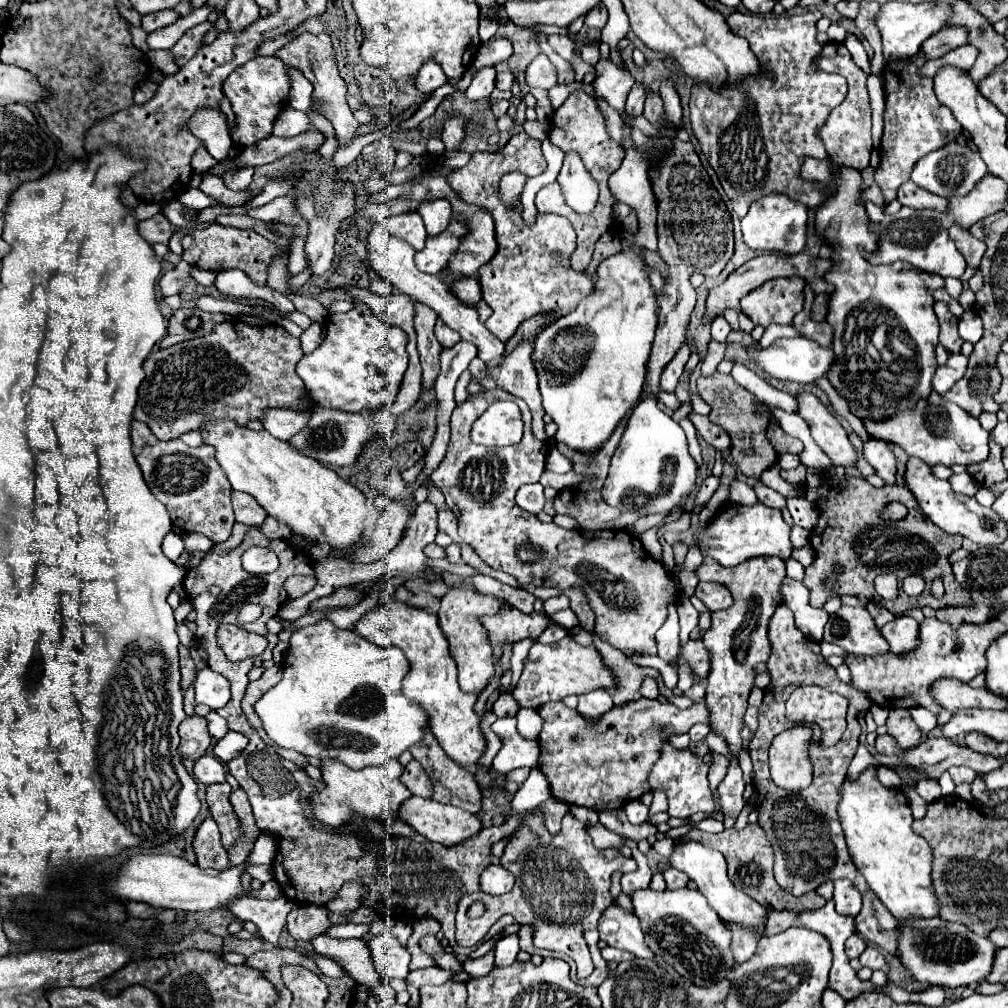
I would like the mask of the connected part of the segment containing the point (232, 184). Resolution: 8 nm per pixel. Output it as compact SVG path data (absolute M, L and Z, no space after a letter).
M245 168L245 170L239 170L239 172L229 172L223 176L225 184L229 190L235 190L235 192L243 192L249 188L251 180L253 180L253 168Z

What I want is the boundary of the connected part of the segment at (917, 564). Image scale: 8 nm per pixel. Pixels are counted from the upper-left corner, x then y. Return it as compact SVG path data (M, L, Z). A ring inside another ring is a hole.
M847 476L847 488L841 490L841 484L821 484L817 488L817 510L819 518L815 528L811 530L811 546L815 548L815 562L805 568L803 584L811 592L811 606L821 608L827 600L827 594L823 590L823 578L831 572L833 564L841 564L845 570L835 586L837 594L853 594L853 596L865 596L871 602L879 602L885 606L891 614L901 614L907 608L941 608L955 602L955 588L951 566L947 562L949 554L961 548L961 536L951 536L943 532L941 528L935 528L931 520L919 512L919 506L915 504L915 498L903 488L903 486L883 486L875 488L867 484L863 478ZM889 502L901 502L907 506L907 516L901 520L883 520L881 512ZM883 572L897 574L899 582L903 582L905 576L919 574L925 578L925 590L919 594L919 598L907 596L903 590L899 590L899 598L893 602L883 602L883 598L875 592L873 580L875 576ZM935 578L941 578L945 582L945 594L943 598L935 598L931 594L931 582Z

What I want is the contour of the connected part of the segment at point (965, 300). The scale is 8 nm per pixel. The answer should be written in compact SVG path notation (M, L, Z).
M962 282L962 285L963 285L963 291L958 301L961 304L961 306L964 308L964 310L972 310L973 304L975 303L975 294L969 288L967 282Z

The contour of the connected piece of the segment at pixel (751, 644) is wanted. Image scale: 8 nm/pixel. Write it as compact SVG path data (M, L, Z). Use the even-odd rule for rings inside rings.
M705 556L703 564L695 570L695 574L699 580L715 580L725 584L735 598L731 608L711 614L711 628L703 634L703 644L709 650L709 660L711 660L705 706L709 710L711 730L717 736L723 736L731 748L729 768L725 778L717 786L717 794L719 794L723 824L725 828L733 828L735 818L745 806L743 800L745 782L741 778L741 768L739 768L739 752L743 748L741 728L745 726L743 716L747 710L747 696L753 688L753 678L755 678L753 668L757 662L765 662L771 652L771 644L767 638L767 624L775 608L781 604L779 584L785 576L785 562L775 556L759 556L759 558L749 558L733 568L723 568L721 564L717 564L717 560Z

